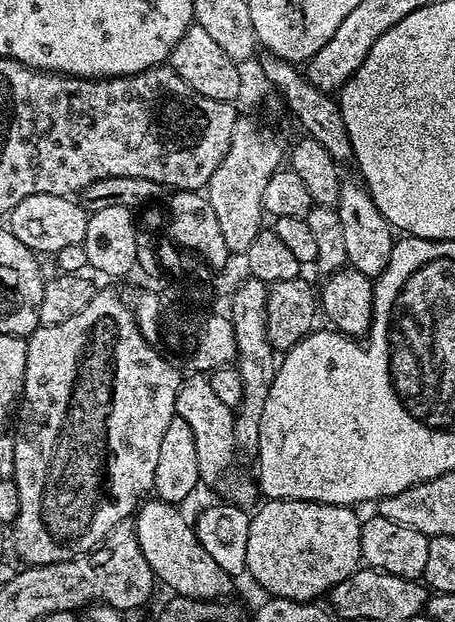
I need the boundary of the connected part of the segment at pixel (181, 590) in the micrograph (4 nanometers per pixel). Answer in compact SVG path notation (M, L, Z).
M143 500L133 518L140 551L144 551L144 557L148 559L155 578L161 584L163 581L171 589L171 594L204 601L222 601L229 598L229 593L233 591L236 583L235 578L208 555L197 538L191 518L186 518L182 511L179 506L169 505L166 501Z

